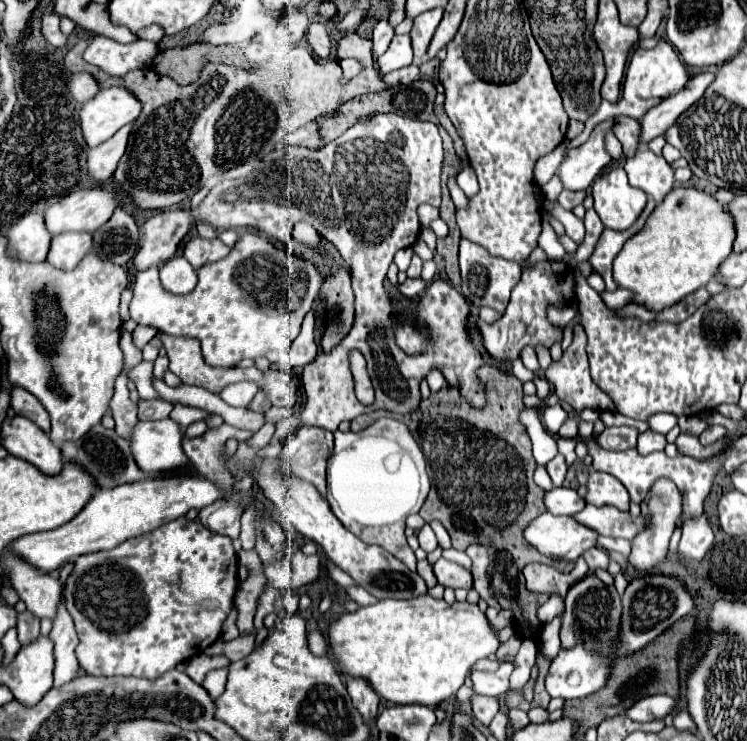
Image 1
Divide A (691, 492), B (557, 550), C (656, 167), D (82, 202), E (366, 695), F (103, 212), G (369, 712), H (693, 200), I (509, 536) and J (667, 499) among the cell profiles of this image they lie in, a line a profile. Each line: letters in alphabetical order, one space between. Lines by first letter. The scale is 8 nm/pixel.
A
B
C
D F
E G
H
I
J

